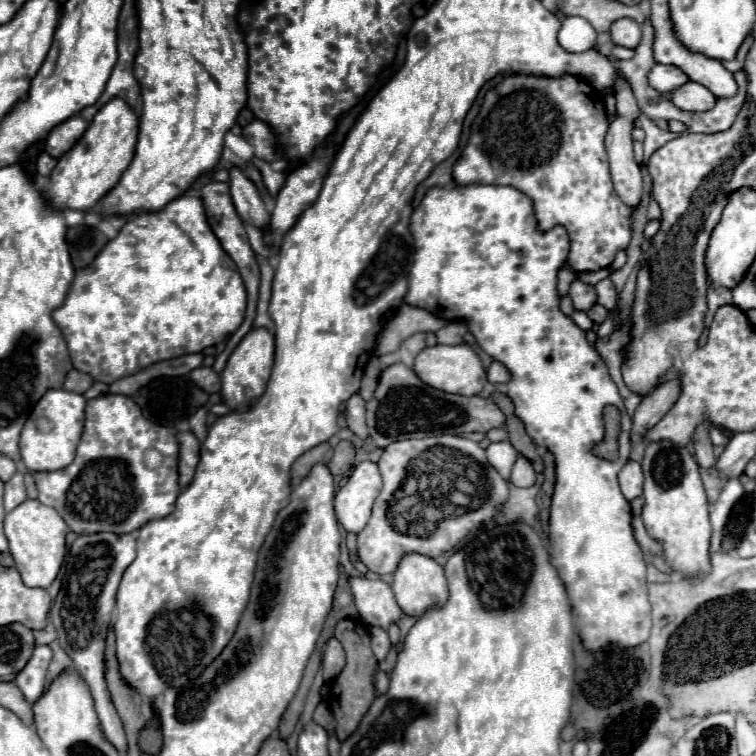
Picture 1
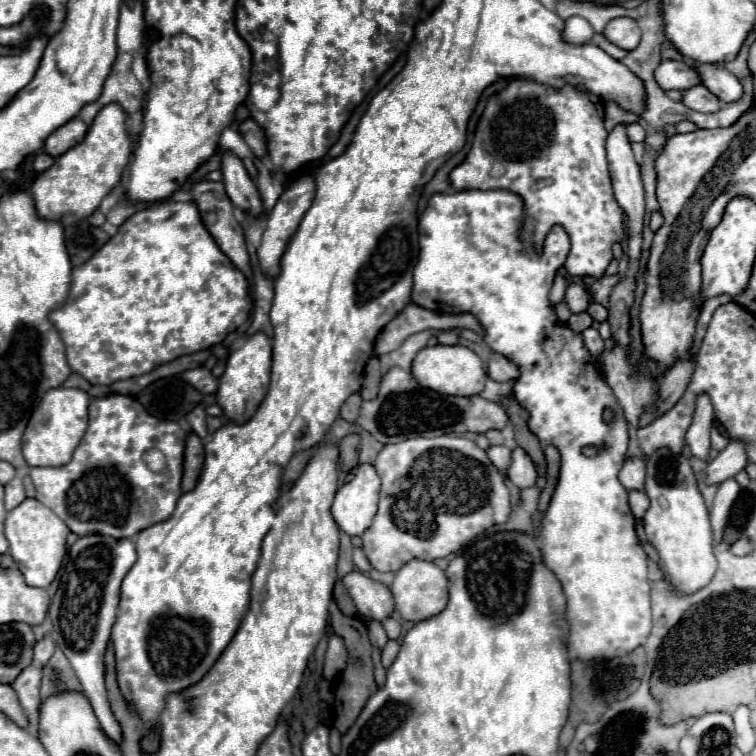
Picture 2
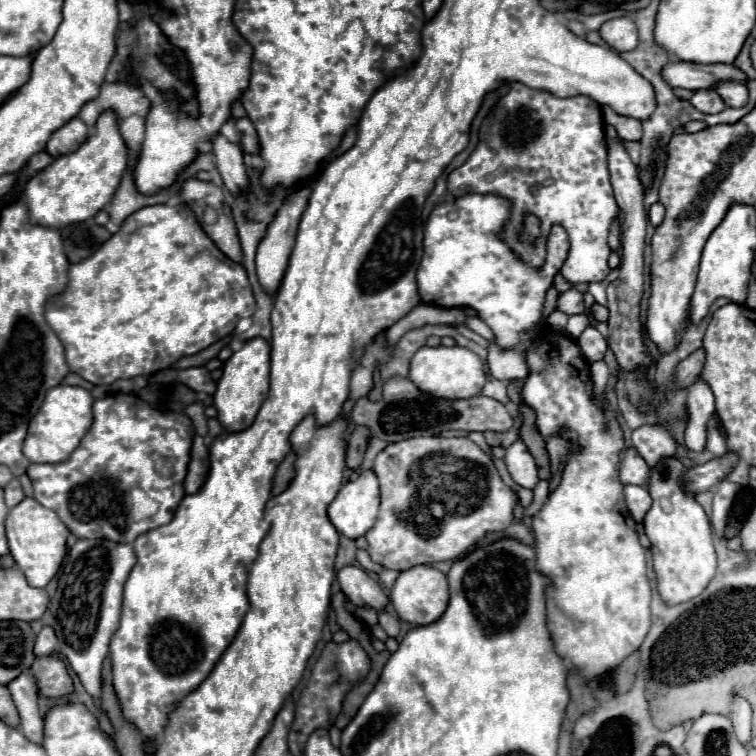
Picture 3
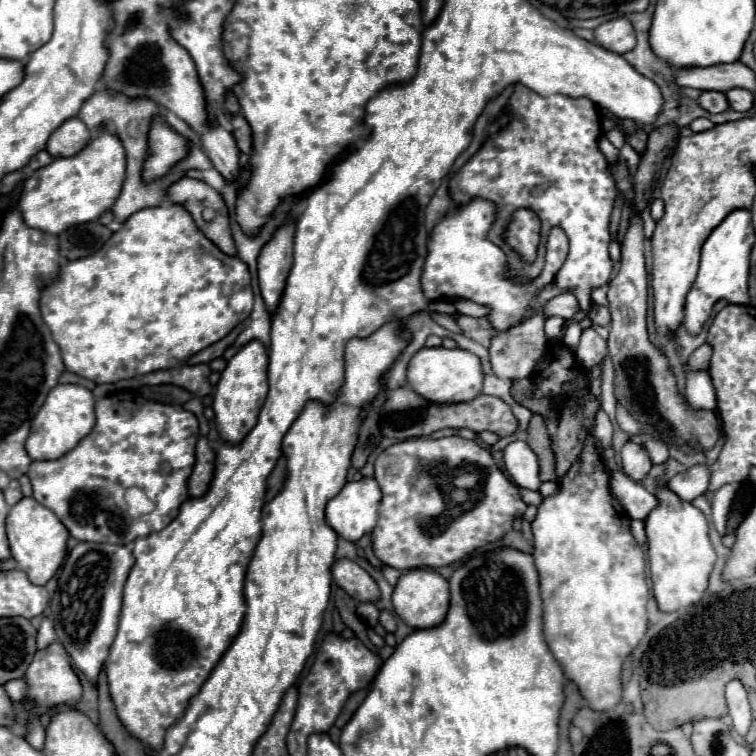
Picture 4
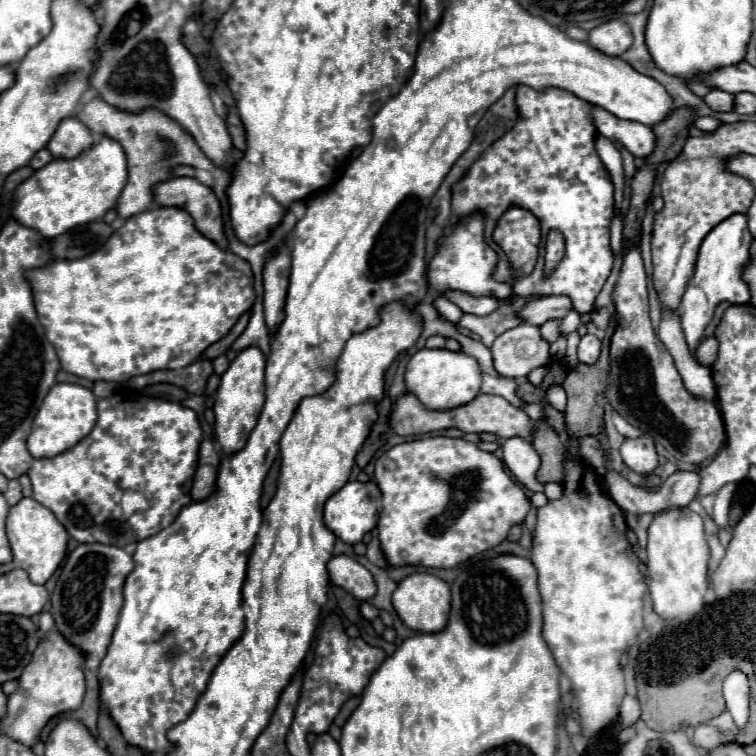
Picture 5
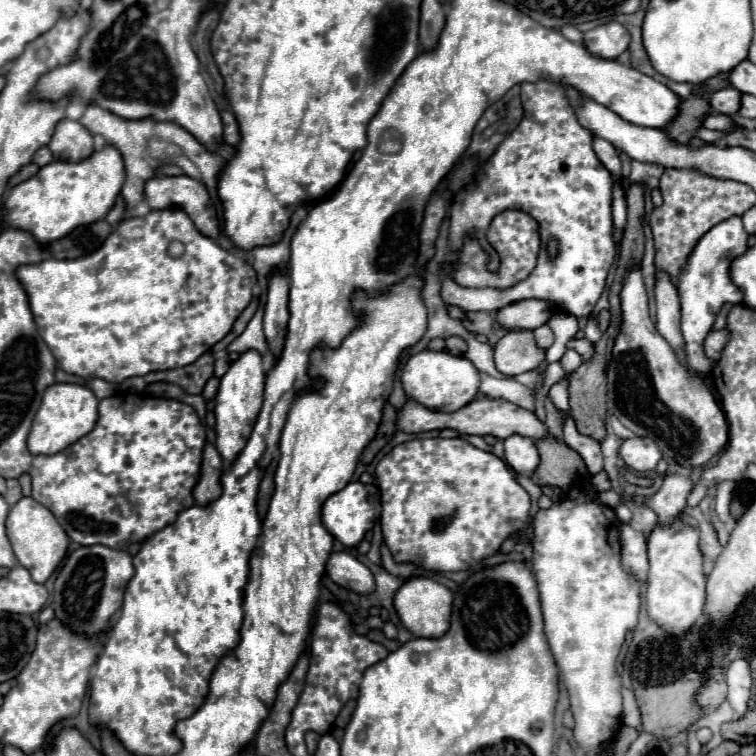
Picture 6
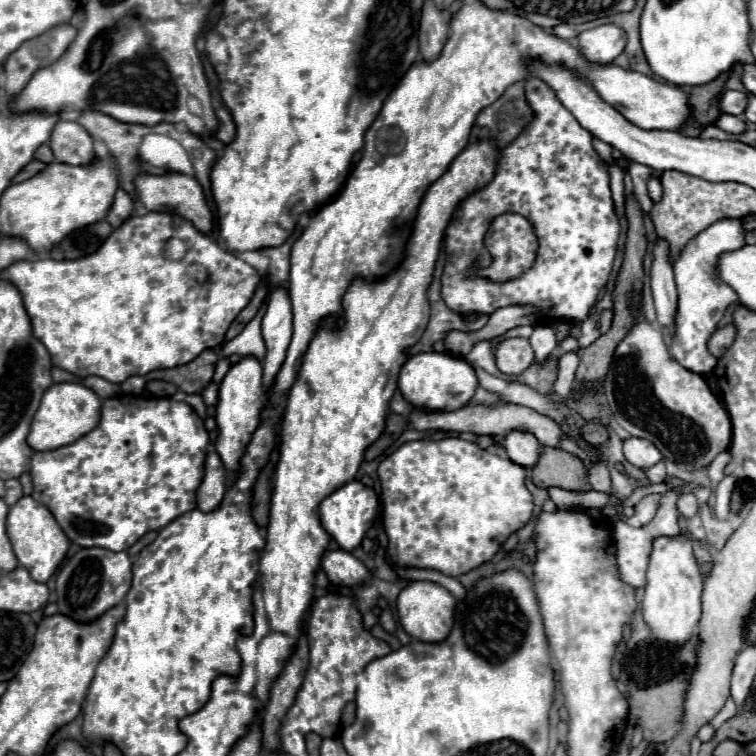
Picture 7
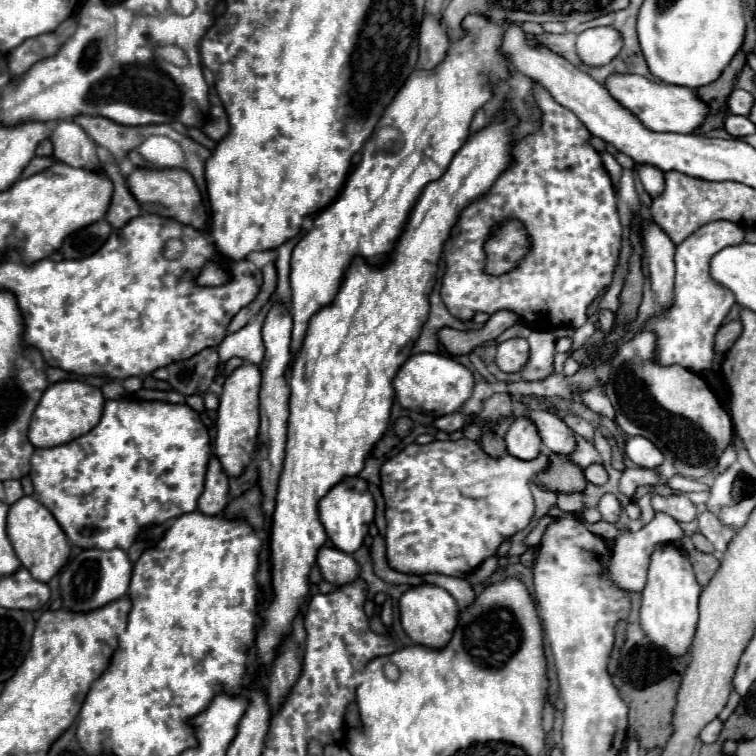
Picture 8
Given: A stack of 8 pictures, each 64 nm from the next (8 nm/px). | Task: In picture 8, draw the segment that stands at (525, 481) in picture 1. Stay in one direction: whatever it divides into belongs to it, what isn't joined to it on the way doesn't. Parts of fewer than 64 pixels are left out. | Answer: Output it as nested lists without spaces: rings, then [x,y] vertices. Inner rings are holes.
[[[520,416],[512,422],[510,430],[506,432],[506,448],[508,448],[508,454],[518,458],[518,460],[534,460],[538,458],[540,454],[540,448],[542,448],[542,440],[536,432],[536,426]]]

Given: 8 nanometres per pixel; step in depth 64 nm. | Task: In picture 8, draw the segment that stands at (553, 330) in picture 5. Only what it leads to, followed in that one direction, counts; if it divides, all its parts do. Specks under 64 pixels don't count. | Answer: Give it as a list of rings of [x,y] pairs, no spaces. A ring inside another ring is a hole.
[[[532,330],[530,338],[530,360],[522,370],[522,380],[542,380],[552,374],[552,358],[554,358],[554,344],[556,336],[550,330]]]

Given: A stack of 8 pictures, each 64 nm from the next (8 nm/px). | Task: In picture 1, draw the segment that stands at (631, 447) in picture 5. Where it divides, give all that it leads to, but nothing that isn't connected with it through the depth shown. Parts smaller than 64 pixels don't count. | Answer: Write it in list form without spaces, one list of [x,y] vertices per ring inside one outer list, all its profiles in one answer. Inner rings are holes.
[[[628,460],[626,466],[620,470],[618,474],[618,480],[620,480],[620,490],[624,494],[624,498],[628,502],[632,502],[634,498],[642,496],[642,486],[644,486],[644,474],[642,474],[642,468],[638,462],[634,460]]]

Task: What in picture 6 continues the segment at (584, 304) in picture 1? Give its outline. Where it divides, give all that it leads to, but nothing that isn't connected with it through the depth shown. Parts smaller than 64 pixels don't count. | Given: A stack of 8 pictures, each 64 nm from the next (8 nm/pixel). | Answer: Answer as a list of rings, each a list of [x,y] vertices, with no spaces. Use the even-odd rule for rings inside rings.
[[[522,300],[516,304],[510,304],[498,312],[498,322],[504,328],[528,328],[534,330],[542,324],[546,324],[554,314],[556,306],[546,300]]]

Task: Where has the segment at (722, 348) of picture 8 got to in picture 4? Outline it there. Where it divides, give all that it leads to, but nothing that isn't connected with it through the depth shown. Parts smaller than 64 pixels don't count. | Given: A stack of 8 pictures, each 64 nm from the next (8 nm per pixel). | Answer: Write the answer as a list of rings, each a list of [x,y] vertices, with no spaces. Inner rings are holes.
[[[702,344],[698,350],[694,350],[686,362],[686,368],[690,372],[700,372],[700,370],[706,370],[708,368],[708,362],[710,362],[710,354],[712,354],[712,348],[708,344]]]

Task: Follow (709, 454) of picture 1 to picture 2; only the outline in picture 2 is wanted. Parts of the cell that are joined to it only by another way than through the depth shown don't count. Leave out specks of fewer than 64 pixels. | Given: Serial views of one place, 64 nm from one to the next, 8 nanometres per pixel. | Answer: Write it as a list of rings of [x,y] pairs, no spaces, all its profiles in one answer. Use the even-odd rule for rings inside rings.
[[[698,396],[696,400],[696,414],[694,414],[694,422],[686,432],[686,442],[690,446],[690,452],[700,458],[700,460],[708,460],[710,454],[710,428],[714,422],[714,414],[712,414],[712,404],[708,396]]]

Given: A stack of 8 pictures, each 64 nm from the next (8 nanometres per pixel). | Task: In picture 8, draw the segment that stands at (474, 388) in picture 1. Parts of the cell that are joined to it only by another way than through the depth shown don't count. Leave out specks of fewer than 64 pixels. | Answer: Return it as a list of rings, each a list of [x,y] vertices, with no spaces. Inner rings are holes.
[[[414,354],[402,364],[392,384],[394,384],[396,398],[404,408],[416,410],[416,412],[432,412],[436,416],[442,416],[442,414],[450,414],[462,408],[462,404],[472,396],[476,380],[464,364],[448,356]]]

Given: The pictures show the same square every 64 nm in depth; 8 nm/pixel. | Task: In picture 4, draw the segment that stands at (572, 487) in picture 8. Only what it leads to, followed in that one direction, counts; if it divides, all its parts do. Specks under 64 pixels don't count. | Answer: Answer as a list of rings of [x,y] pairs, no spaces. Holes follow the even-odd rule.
[[[532,414],[532,420],[528,424],[526,434],[528,434],[526,442],[534,450],[534,454],[538,456],[538,462],[540,462],[540,480],[542,482],[544,480],[556,480],[554,454],[552,454],[552,448],[550,448],[550,436],[548,436],[544,418],[540,414]]]

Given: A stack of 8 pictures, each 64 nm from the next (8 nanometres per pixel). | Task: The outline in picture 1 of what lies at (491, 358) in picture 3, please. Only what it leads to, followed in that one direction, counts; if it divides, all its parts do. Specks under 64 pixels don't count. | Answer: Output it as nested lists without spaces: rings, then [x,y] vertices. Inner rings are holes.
[[[492,362],[492,366],[488,368],[488,382],[492,384],[500,384],[500,382],[508,382],[510,372],[500,364],[500,362]]]

